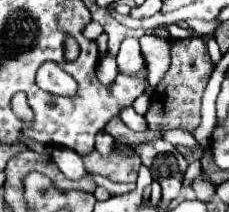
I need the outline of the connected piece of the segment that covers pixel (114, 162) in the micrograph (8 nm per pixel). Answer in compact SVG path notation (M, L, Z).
M93 151L89 157L83 157L87 173L99 173L111 181L119 183L135 183L137 171L141 167L141 159L137 155L127 155L123 151L113 151L107 157L101 157L97 151Z

